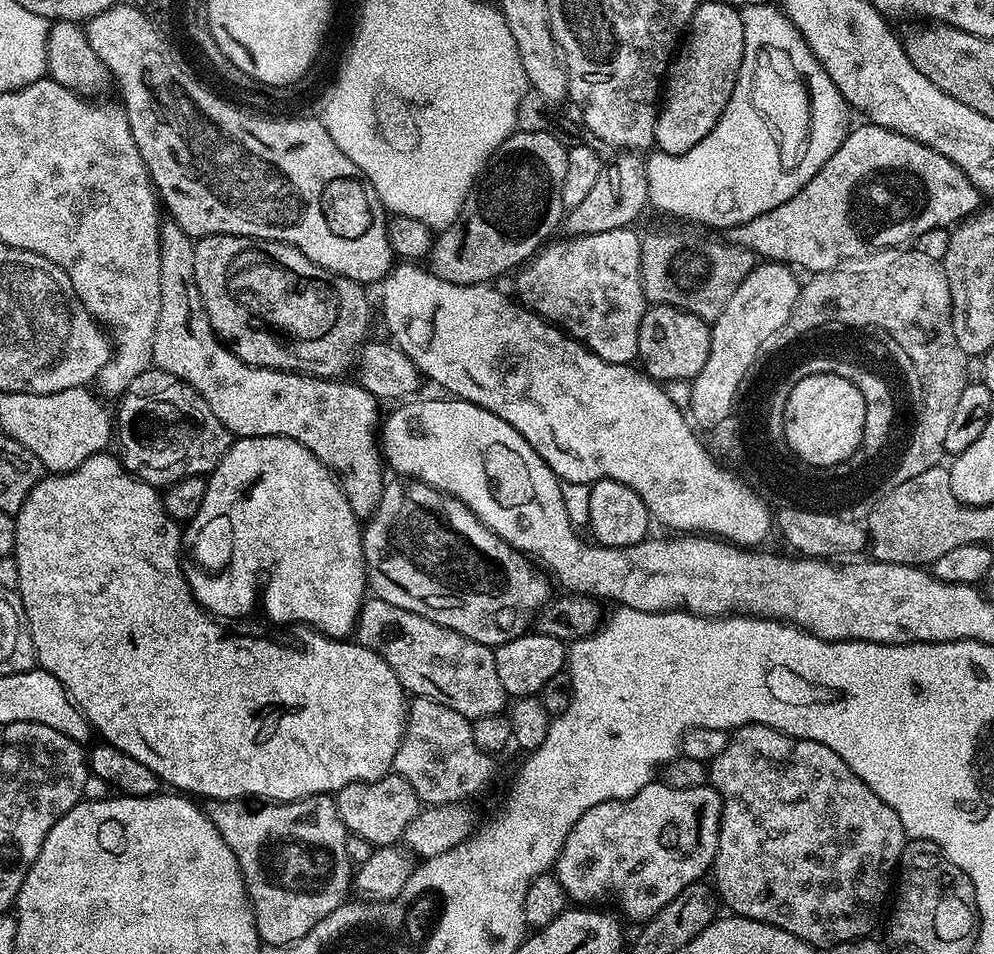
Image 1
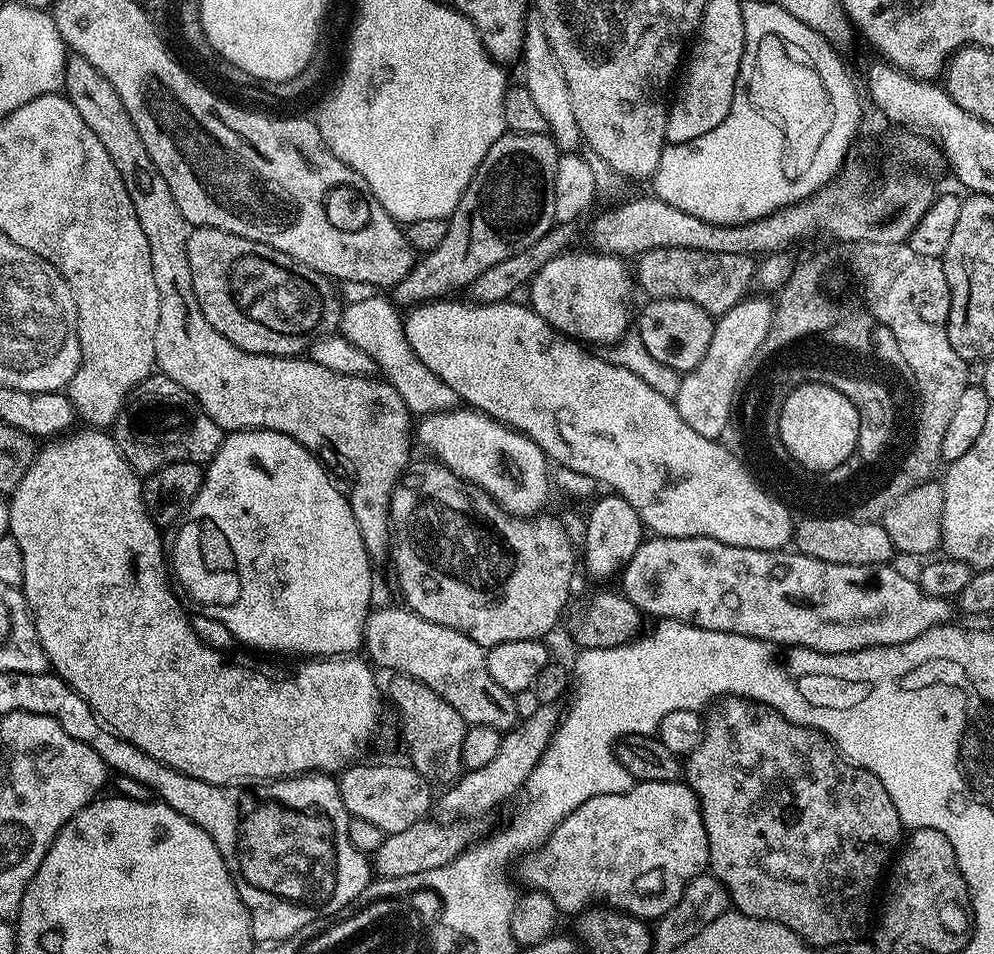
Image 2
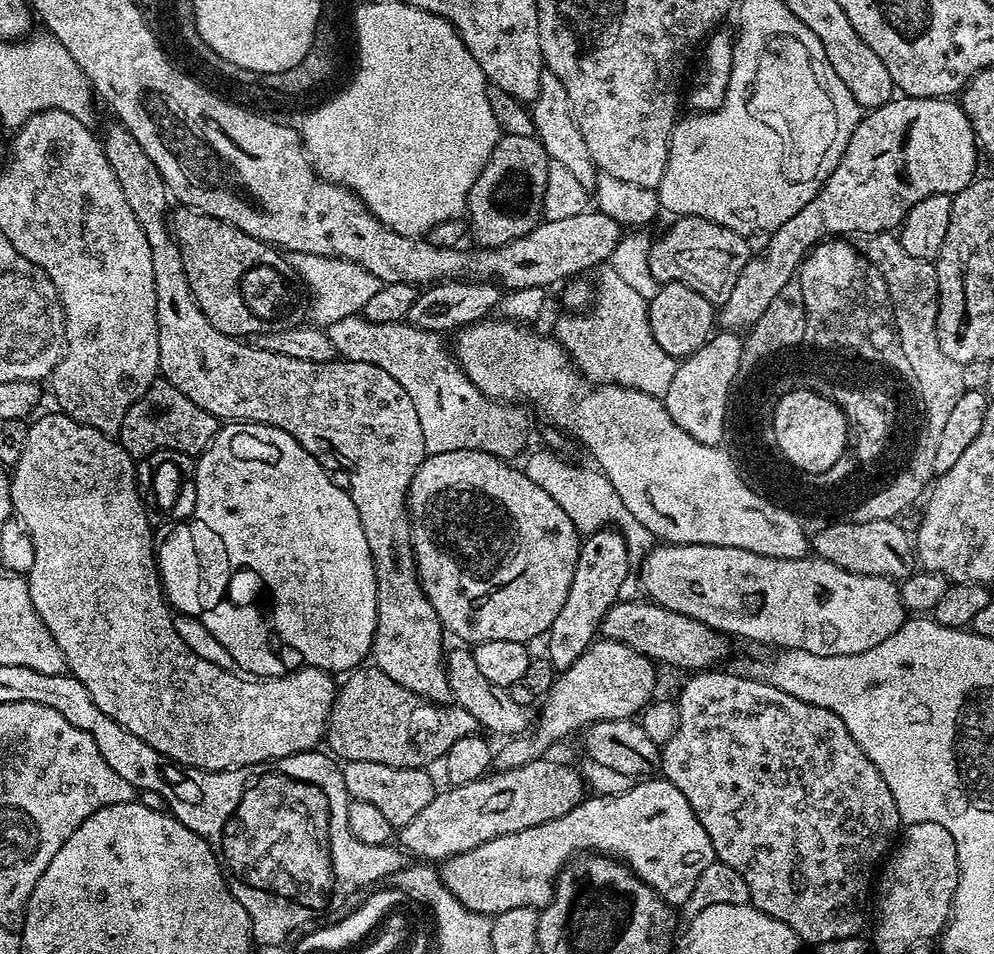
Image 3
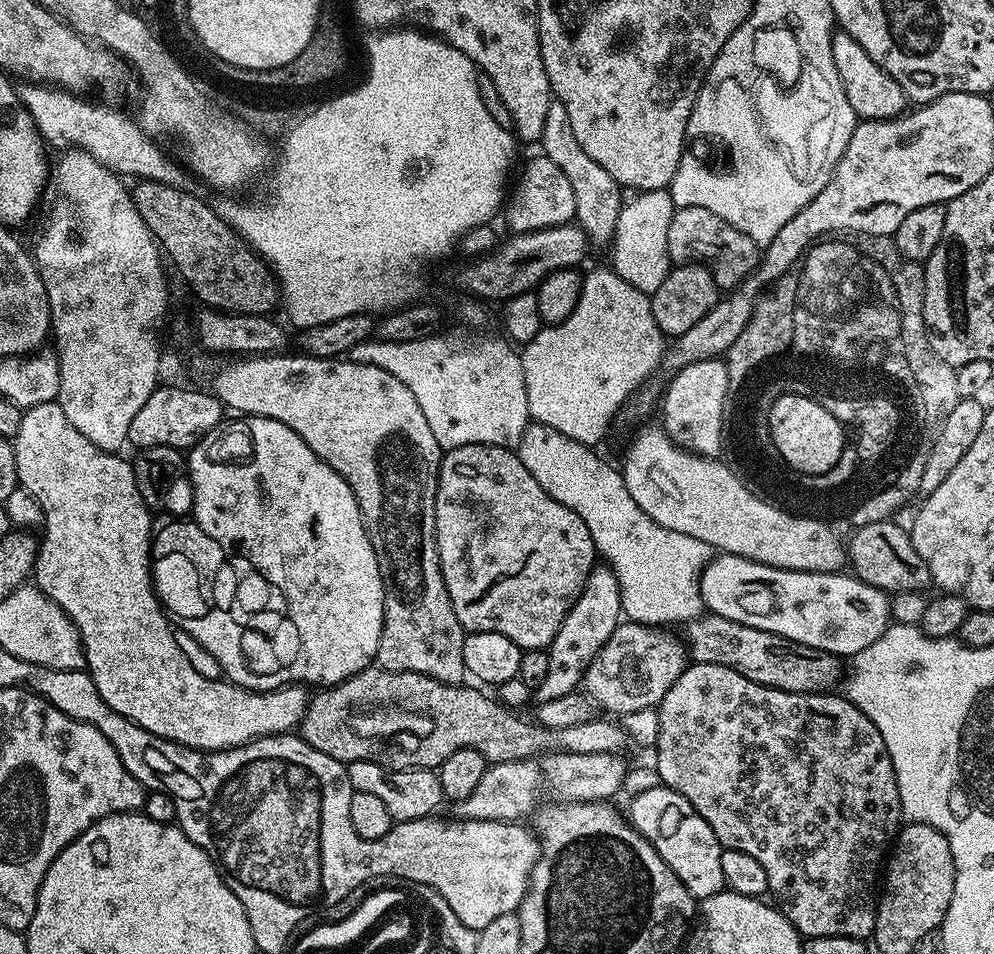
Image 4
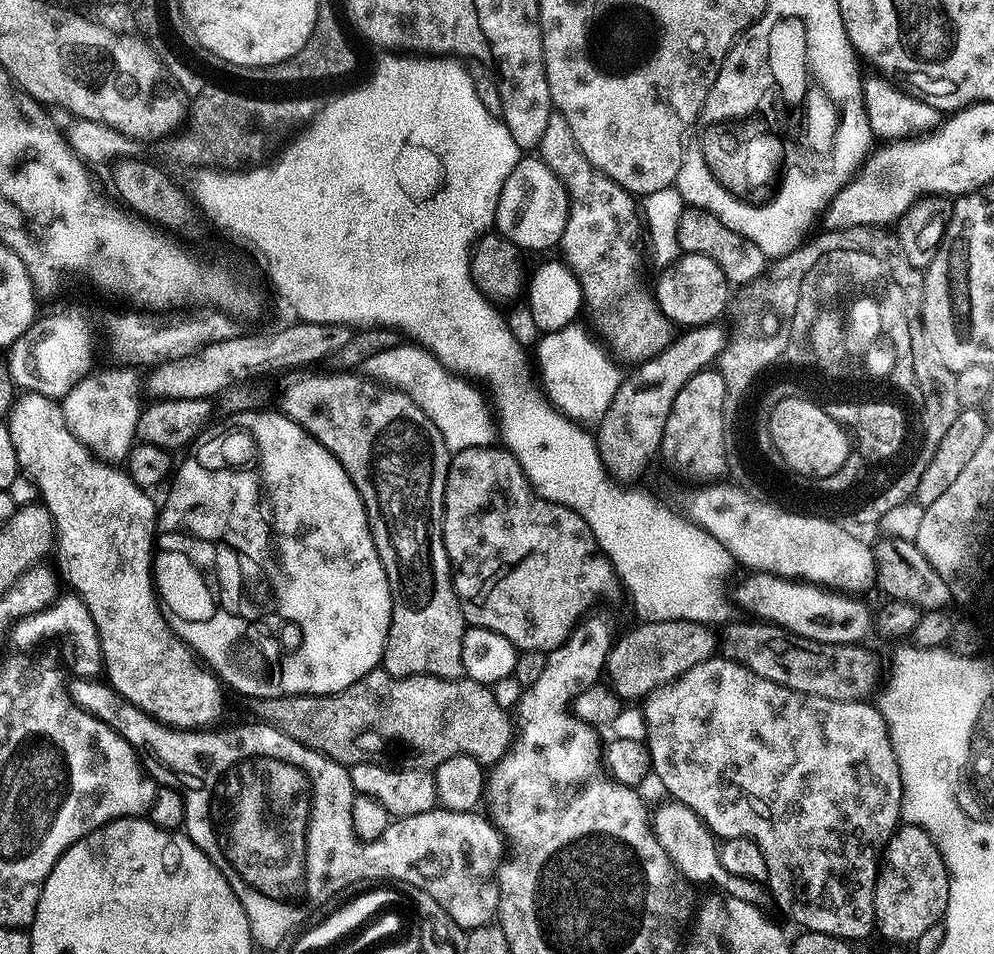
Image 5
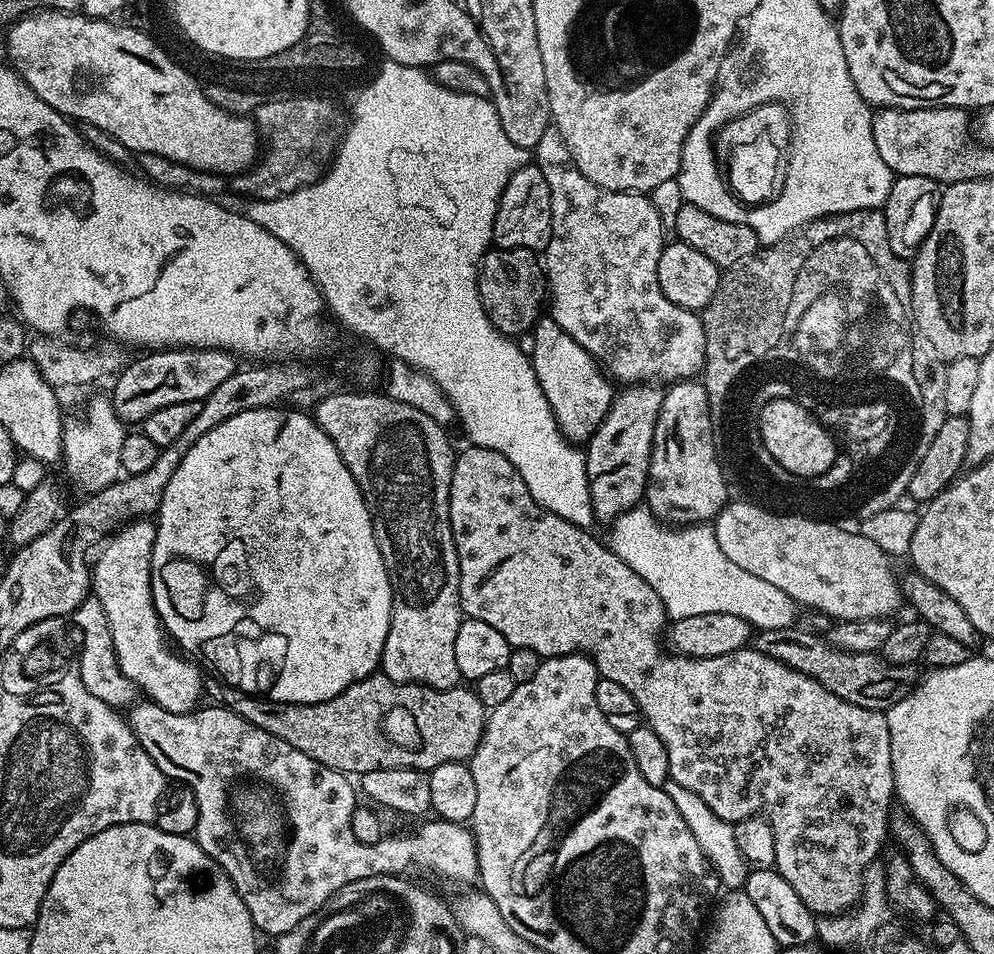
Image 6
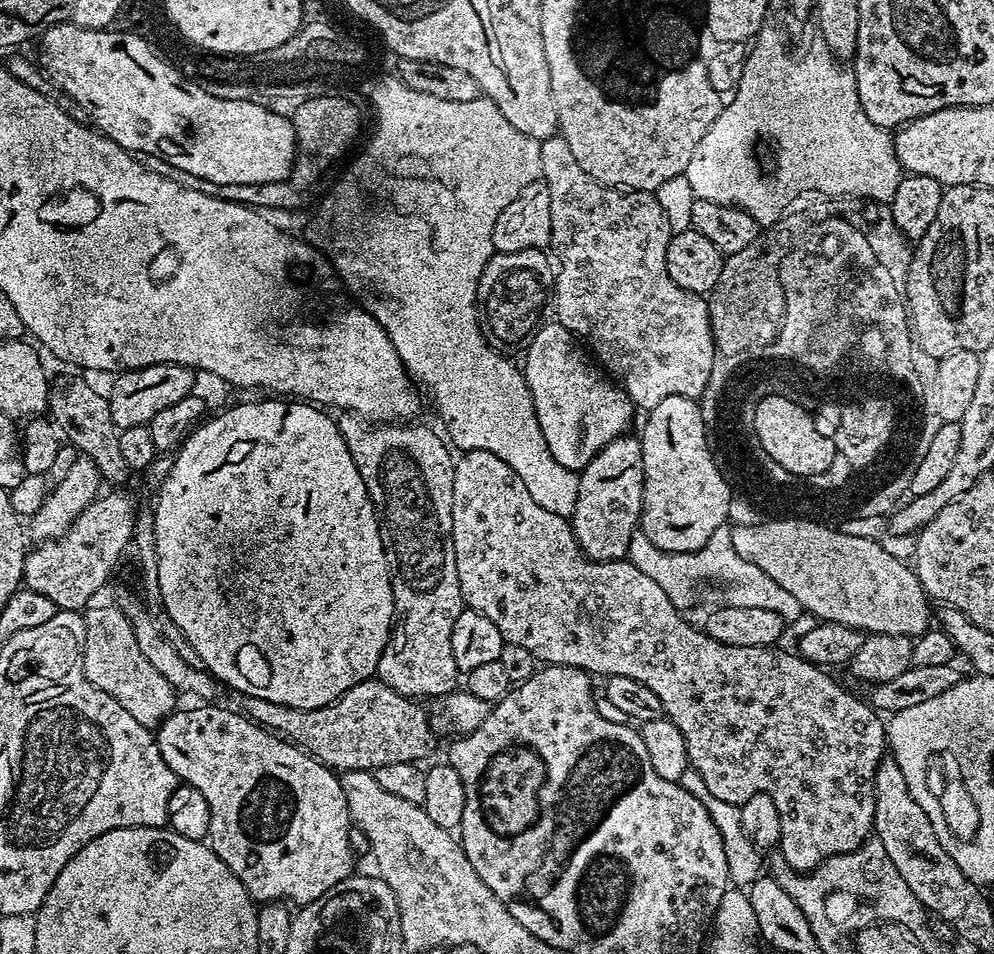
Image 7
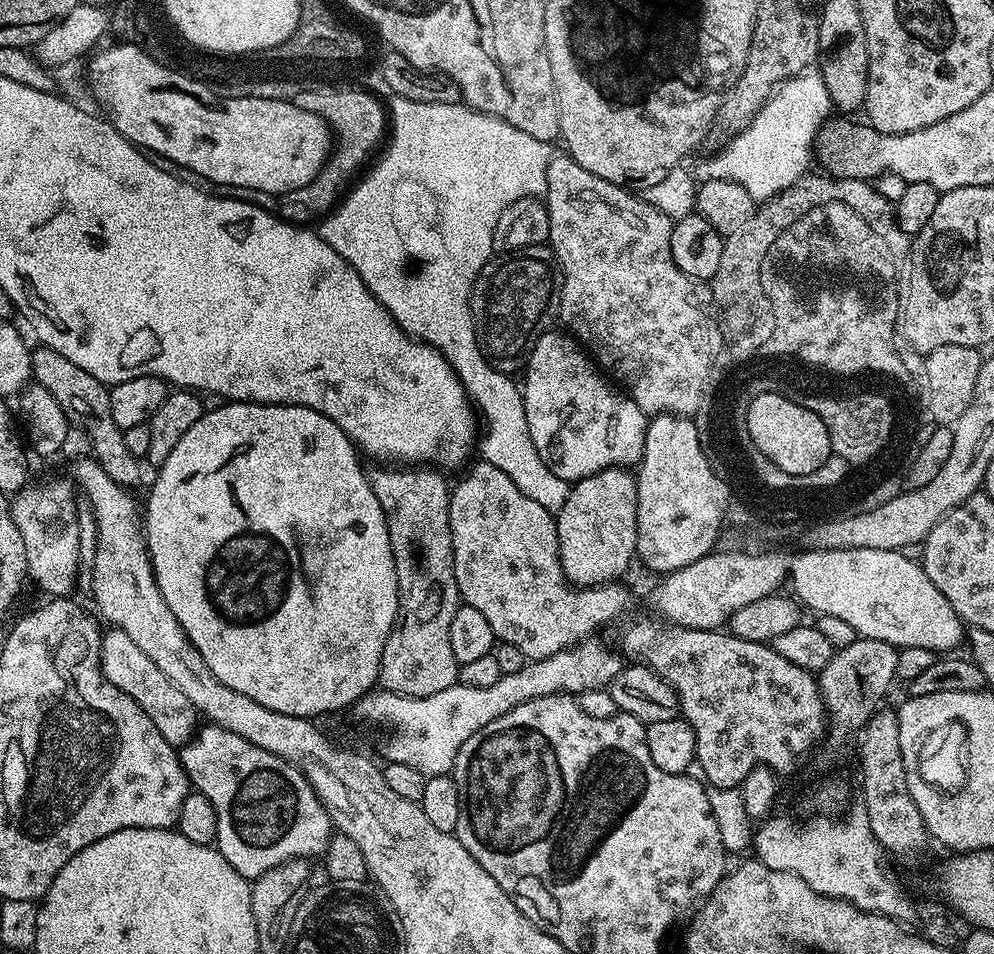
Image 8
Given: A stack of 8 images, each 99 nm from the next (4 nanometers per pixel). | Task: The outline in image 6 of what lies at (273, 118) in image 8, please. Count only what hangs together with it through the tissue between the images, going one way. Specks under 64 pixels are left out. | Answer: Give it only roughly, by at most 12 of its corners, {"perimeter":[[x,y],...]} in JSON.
{"perimeter":[[41,10],[6,29],[42,102],[133,154],[245,172],[246,117],[164,82],[144,36]]}

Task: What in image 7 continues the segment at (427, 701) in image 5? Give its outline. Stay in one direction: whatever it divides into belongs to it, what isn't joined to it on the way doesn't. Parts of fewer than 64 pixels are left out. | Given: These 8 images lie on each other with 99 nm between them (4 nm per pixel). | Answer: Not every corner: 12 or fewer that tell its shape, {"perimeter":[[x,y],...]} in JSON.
{"perimeter":[[379,678],[298,710],[239,711],[337,773],[423,761],[423,703]]}

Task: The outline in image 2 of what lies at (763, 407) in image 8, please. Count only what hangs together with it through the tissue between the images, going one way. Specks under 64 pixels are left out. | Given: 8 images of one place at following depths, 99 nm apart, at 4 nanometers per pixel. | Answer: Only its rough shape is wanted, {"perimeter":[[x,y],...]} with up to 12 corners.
{"perimeter":[[830,385],[781,406],[786,450],[825,473],[857,450],[859,412]]}

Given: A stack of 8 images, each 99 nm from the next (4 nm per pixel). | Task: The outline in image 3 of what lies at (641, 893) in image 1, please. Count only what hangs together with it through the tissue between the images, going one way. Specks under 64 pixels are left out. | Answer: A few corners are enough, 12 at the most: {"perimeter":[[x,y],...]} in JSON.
{"perimeter":[[644,778],[443,861],[461,909],[552,901],[577,853],[687,905],[714,863],[682,790]]}

